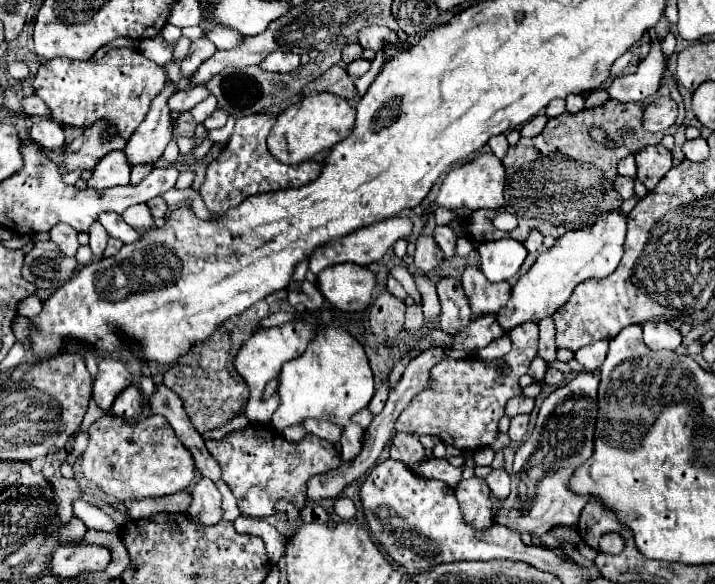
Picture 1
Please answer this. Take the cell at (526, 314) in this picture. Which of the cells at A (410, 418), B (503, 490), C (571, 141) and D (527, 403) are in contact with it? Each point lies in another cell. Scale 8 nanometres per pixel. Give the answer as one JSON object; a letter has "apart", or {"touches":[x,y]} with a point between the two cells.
{"A":{"touches":[521,324]},"B":"apart","C":{"touches":[589,224]},"D":"apart"}

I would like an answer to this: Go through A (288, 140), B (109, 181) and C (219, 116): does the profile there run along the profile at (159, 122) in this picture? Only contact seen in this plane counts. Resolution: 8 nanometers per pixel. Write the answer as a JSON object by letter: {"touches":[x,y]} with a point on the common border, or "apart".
{"A":"apart","B":{"touches":[127,158]},"C":"apart"}

